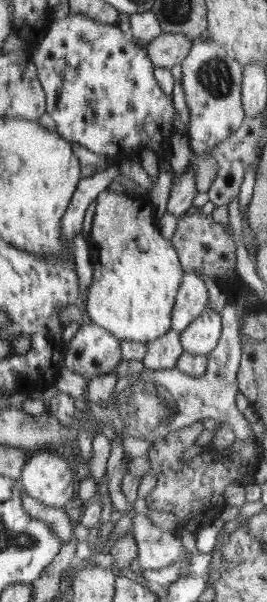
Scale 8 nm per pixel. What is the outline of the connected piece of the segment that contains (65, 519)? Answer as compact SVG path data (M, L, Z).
M25 492L22 493L21 506L29 516L47 523L48 527L51 528L55 534L61 536L61 542L74 538L74 524L69 521L69 516L65 510L43 504L43 502L31 498L31 496Z

